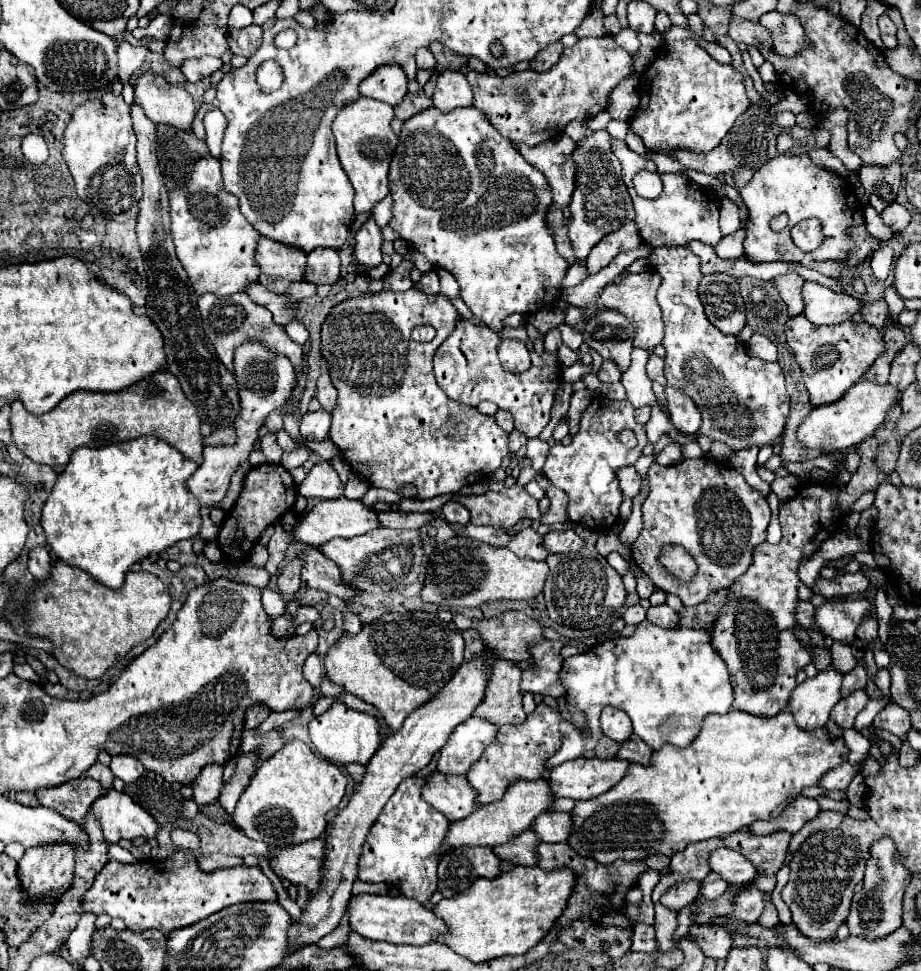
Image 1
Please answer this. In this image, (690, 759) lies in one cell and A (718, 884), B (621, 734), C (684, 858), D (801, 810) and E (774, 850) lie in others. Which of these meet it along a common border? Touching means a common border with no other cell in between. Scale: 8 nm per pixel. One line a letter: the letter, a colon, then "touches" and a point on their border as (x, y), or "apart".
A: apart
B: apart
C: touches (695, 841)
D: touches (777, 814)
E: touches (733, 832)

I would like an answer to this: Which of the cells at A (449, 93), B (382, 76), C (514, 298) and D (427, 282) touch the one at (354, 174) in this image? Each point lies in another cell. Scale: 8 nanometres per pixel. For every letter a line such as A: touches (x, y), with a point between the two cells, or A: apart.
A: apart
B: touches (378, 100)
C: touches (390, 164)
D: apart

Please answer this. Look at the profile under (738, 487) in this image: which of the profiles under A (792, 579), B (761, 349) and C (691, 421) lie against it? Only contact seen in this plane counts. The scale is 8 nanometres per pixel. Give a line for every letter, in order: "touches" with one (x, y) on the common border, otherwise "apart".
A: touches (749, 566)
B: apart
C: apart

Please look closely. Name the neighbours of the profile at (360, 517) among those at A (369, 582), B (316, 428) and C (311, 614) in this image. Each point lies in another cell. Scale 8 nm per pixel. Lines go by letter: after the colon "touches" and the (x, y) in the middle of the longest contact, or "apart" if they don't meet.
A: touches (350, 537)
B: apart
C: apart

